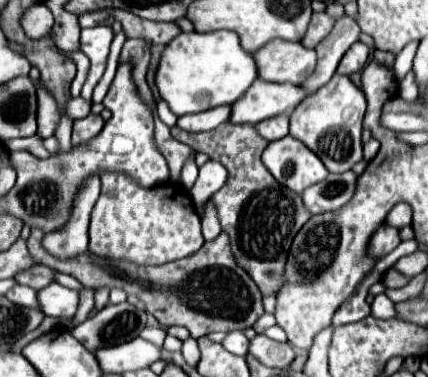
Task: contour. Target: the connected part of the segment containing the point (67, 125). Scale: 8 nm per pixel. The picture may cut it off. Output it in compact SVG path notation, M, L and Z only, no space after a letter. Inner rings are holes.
M63 114L61 122L59 122L59 128L57 128L57 132L55 132L55 138L59 140L59 152L57 152L57 154L71 150L71 126L73 126L73 120L69 120L69 118Z

